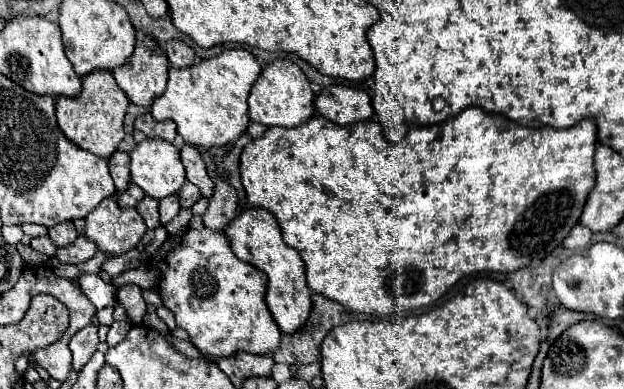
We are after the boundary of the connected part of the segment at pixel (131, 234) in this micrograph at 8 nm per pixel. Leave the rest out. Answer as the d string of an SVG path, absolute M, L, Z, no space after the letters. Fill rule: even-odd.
M114 198L102 200L86 218L86 238L110 256L124 254L142 240L146 224L134 208L120 208Z

